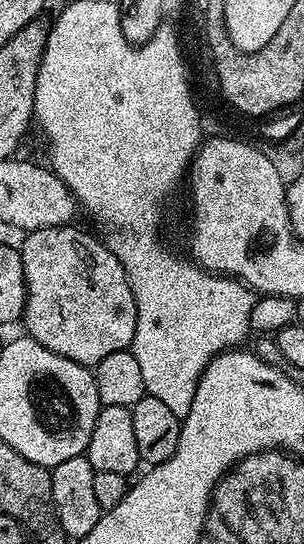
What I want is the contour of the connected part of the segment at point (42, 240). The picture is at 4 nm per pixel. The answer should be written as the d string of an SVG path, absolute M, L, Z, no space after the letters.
M74 223L49 226L22 237L23 269L27 283L27 301L21 321L26 335L41 346L53 350L78 364L94 366L114 352L126 352L133 342L137 330L137 306L133 298L131 283L127 281L121 262L102 239L90 236L75 228Z

